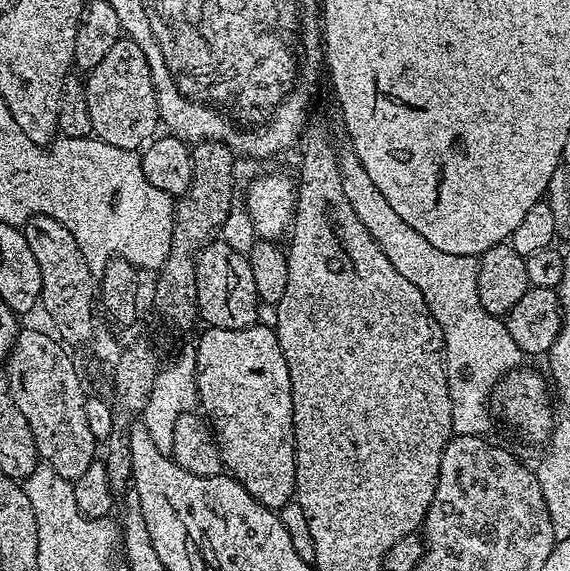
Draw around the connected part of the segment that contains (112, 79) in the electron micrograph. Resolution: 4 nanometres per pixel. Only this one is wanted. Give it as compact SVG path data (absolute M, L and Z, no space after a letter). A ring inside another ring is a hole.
M123 37L112 45L111 51L100 61L100 65L89 68L85 76L86 96L88 97L88 114L92 117L93 138L104 141L108 145L116 145L116 149L138 151L143 145L155 138L160 131L158 102L156 89L152 81L152 73L148 69L148 57L144 57L144 49L136 45L129 37Z

